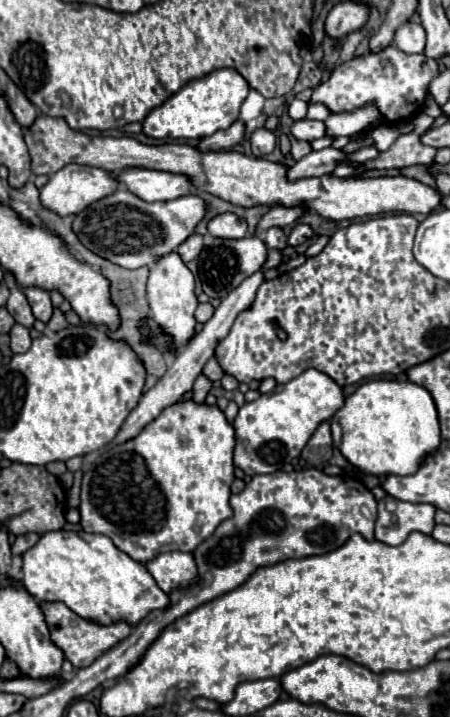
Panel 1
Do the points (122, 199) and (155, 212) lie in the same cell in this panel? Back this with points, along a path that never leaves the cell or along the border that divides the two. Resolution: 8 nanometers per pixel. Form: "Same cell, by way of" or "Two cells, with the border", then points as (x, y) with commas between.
Same cell, by way of (140, 204)

